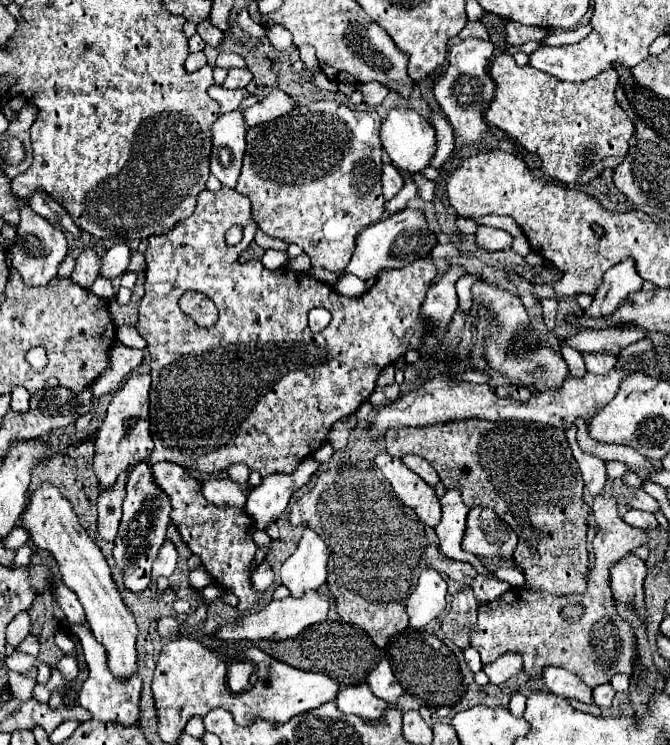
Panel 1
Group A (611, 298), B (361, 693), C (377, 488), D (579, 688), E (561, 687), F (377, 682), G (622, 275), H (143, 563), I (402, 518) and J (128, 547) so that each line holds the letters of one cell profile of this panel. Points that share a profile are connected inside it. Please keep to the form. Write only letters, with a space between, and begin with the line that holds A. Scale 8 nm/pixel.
A G
B
C I
D E
F
H J

